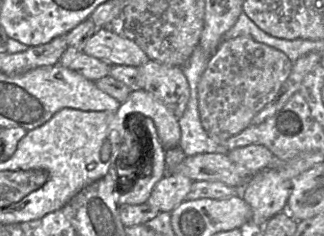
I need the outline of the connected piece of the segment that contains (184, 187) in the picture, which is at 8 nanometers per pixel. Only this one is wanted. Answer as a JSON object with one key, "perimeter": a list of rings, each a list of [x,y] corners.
{"perimeter":[[[177,173],[166,174],[154,187],[147,204],[159,212],[171,213],[185,201],[193,181]]]}

